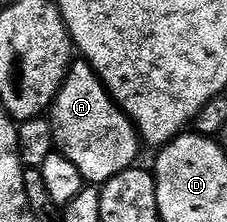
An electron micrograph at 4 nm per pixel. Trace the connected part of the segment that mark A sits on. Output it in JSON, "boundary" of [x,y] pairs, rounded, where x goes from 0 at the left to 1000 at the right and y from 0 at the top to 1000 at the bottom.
{"boundary":[[[335,275],[304,293],[282,374],[247,419],[247,455],[220,482],[229,635],[242,671],[344,757],[374,824],[454,829],[604,743],[626,640],[581,536],[498,459],[405,293]]]}

